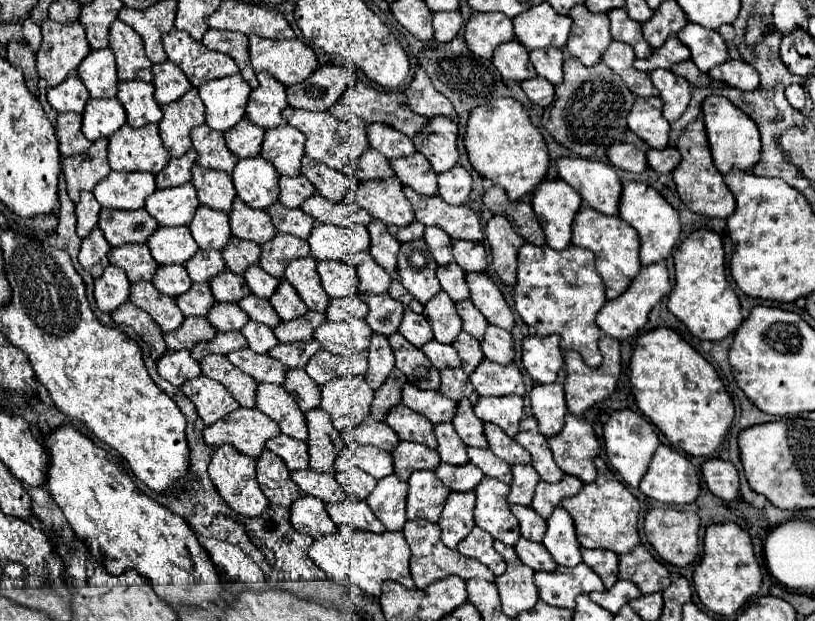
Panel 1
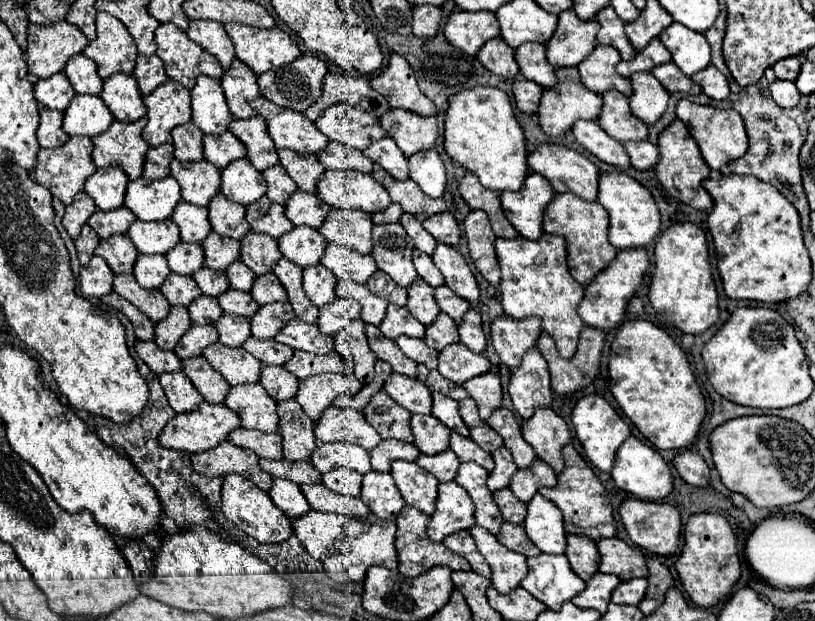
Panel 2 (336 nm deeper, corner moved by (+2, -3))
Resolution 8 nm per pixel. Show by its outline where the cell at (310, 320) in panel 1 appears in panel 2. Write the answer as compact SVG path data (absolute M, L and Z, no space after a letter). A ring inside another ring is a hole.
M274 302L262 306L256 316L250 318L252 324L252 336L260 340L272 340L276 338L276 332L280 332L288 320L294 320L296 314L288 302Z

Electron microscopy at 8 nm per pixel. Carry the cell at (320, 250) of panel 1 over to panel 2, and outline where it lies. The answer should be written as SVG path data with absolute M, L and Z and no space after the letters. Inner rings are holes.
M298 226L278 238L280 252L294 264L308 268L320 262L322 254L328 248L328 240L318 232L308 226Z

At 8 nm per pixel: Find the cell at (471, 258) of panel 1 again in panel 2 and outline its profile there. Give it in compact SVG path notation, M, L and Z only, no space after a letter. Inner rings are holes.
M442 212L442 214L436 214L432 218L428 218L424 222L424 228L442 244L448 244L448 246L458 246L460 240L462 240L462 230L460 230L460 224L456 222L454 214L452 212Z

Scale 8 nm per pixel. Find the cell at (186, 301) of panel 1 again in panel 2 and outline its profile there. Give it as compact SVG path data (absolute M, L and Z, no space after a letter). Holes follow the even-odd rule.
M170 274L168 280L164 280L164 284L160 286L160 292L172 306L188 306L192 300L202 296L198 284L194 284L190 276L180 274Z

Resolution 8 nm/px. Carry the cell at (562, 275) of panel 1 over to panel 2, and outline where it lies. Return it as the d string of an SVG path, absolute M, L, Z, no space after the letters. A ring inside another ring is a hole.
M542 234L540 240L528 238L498 238L496 254L502 266L502 306L506 316L516 320L524 320L528 316L540 316L542 328L556 342L558 352L564 358L572 358L576 354L578 338L584 328L584 322L578 314L578 306L584 300L584 286L578 284L568 270L568 250L566 240L562 236Z

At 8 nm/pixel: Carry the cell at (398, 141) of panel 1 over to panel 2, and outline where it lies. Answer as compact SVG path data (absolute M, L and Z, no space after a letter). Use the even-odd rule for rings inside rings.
M334 104L332 108L324 110L314 124L330 140L358 150L366 150L372 142L386 136L378 118L362 112L360 108L352 108L350 104Z

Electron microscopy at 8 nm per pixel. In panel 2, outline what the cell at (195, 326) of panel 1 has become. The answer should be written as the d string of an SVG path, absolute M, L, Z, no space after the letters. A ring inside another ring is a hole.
M172 306L170 314L164 322L156 324L156 338L154 342L162 350L174 350L178 340L184 336L184 332L192 326L188 310L184 306Z

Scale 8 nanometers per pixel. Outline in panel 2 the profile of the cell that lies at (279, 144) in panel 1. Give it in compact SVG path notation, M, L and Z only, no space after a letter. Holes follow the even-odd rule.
M254 116L250 120L232 120L228 128L240 142L248 144L248 160L254 168L264 172L266 168L272 168L278 164L278 154L272 138L268 136L268 128L260 116Z

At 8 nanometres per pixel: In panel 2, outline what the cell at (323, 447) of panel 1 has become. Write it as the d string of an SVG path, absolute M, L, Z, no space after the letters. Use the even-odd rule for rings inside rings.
M296 400L280 402L278 416L284 442L284 458L290 462L310 460L316 448L314 422L304 414L302 406Z

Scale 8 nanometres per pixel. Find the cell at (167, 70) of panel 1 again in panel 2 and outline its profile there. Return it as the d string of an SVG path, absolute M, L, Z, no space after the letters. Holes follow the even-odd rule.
M138 54L138 58L136 58L134 78L138 80L142 96L148 96L160 84L168 82L168 74L164 70L164 62L158 56L144 56L144 54Z

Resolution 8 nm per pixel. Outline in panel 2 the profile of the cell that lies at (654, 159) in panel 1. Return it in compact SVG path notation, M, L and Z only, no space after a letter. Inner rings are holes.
M628 142L624 144L628 156L630 156L630 162L636 170L650 170L658 164L660 160L660 152L658 152L658 146L654 146L652 142Z

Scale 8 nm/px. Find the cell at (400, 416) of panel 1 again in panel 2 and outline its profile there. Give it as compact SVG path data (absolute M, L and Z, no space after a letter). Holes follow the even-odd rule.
M384 390L372 396L368 408L364 408L366 420L376 428L382 438L394 438L402 442L412 442L410 418L412 414L406 408L400 408Z

